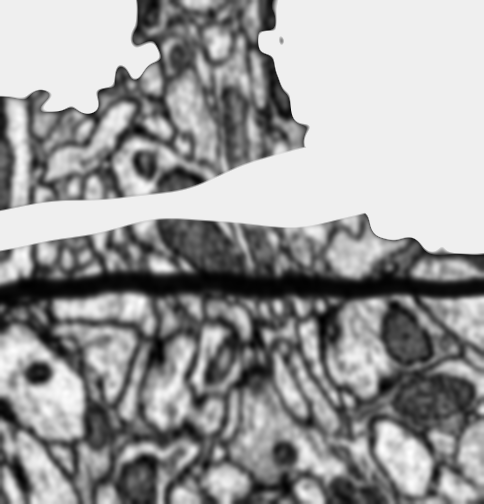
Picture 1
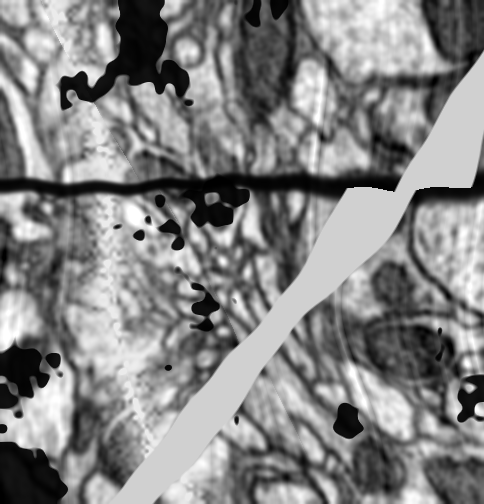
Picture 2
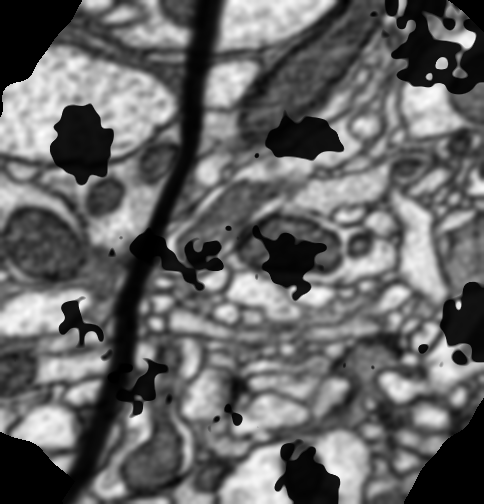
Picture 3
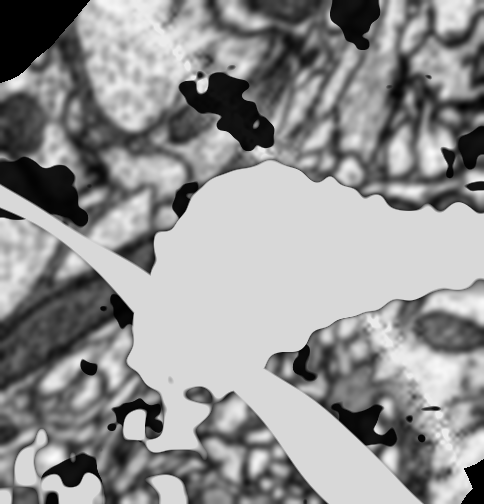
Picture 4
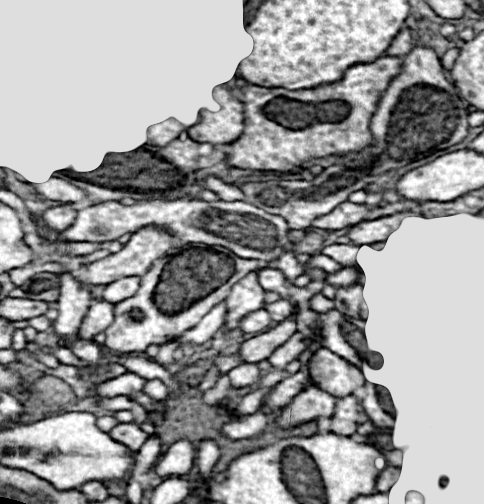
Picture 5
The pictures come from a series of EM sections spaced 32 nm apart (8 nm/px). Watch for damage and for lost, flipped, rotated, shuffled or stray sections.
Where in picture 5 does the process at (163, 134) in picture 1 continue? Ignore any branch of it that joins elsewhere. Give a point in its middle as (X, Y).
(101, 314)

